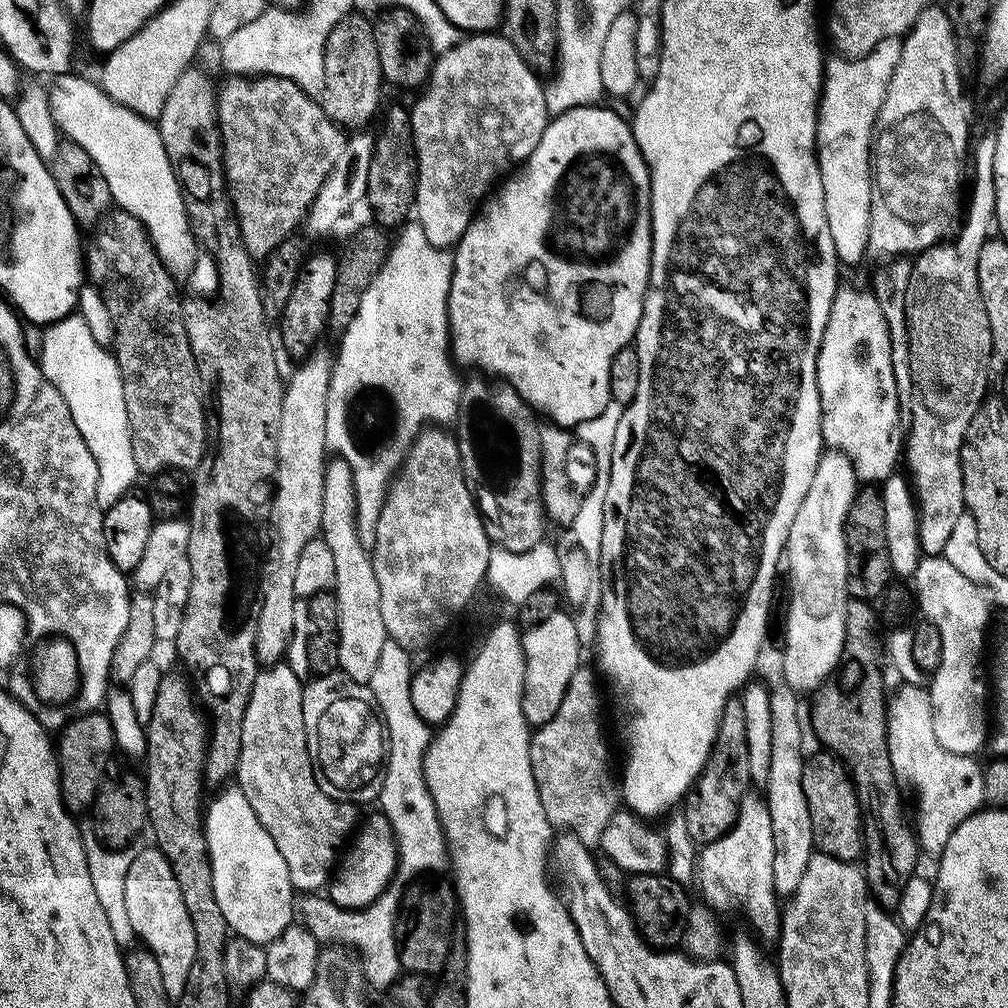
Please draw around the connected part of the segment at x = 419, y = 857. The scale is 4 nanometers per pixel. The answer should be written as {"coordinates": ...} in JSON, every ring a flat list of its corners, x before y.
{"coordinates":[[387,639,382,646,382,654,378,654,378,666,374,666,374,674,368,679,368,689,374,694,376,706,380,710,384,721,386,733,386,743,388,745,388,755,384,766,384,781,382,790,378,797,379,811,384,813,384,817,390,822,392,827,392,837,396,840,396,872,392,876,392,881,388,883,386,889,377,900,372,904,367,904,365,908,338,908,327,906,328,908,312,908,311,899,304,898,298,904,298,916,302,919,303,927,308,929,309,934,317,942,335,942,340,946,347,946,354,950,361,964,364,965,364,978,369,989,380,988,387,990,395,980,400,979,402,969,398,950,396,949,396,916,400,912,400,903,404,897,404,889,413,883,423,872,440,872,449,867,450,857,448,855,448,843,444,840,444,831,440,825,440,819,434,806,434,798,430,798,430,790,426,786,424,777,424,759,428,750,428,744,434,735,433,729,418,716,417,710,411,701,411,680,414,673,412,666,413,653,407,648,398,646,398,642]]}

